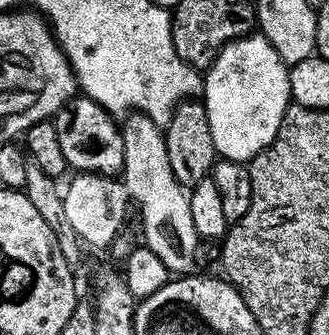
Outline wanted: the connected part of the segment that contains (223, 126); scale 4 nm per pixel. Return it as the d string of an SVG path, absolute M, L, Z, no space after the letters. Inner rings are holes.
M260 33L244 35L229 43L217 55L203 75L203 102L207 109L207 121L211 121L211 137L215 137L215 149L222 159L234 159L236 163L245 163L253 159L279 133L283 113L289 108L291 98L289 90L290 68L271 49L268 41Z

